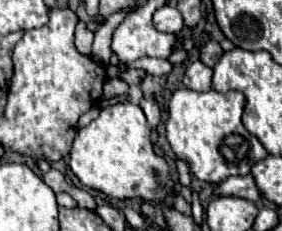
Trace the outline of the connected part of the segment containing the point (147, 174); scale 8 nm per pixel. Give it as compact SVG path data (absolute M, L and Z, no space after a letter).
M118 102L100 110L100 116L88 126L80 128L72 150L70 168L88 188L100 190L116 200L144 200L154 208L172 206L170 198L180 192L178 182L170 176L168 162L158 156L150 142L150 126L140 106L132 102Z

